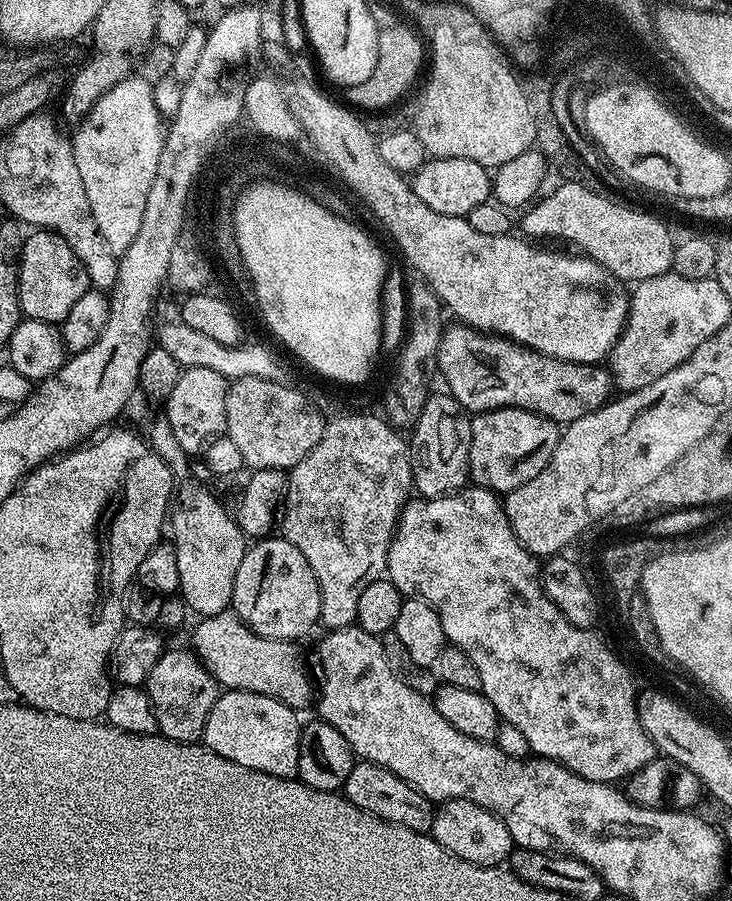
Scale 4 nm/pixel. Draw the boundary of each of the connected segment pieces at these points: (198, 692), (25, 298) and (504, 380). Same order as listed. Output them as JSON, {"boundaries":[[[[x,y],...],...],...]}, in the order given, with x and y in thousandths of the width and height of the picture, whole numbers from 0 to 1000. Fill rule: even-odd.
{"boundaries":[[[[231,718],[219,727],[202,749],[199,767],[210,788],[214,814],[228,821],[265,826],[277,818],[281,797],[298,771],[298,760],[266,723],[253,719]]],[[[64,255],[40,256],[38,266],[30,272],[30,279],[25,285],[27,300],[27,345],[37,354],[56,355],[72,362],[86,361],[90,349],[101,341],[101,335],[112,331],[112,326],[123,323],[120,305],[101,277],[77,257]]],[[[623,357],[619,364],[617,361],[608,363],[607,374],[601,377],[601,387],[596,391],[594,403],[598,405],[598,413],[601,408],[608,424],[612,425],[611,434],[645,459],[671,457],[673,453],[716,453],[720,457],[732,457],[746,466],[755,466],[762,473],[775,473],[801,459],[814,457],[824,448],[832,447],[839,435],[836,416],[827,407],[811,404],[781,404],[777,400],[742,395],[717,382],[657,368],[654,364],[641,363],[633,357]]]]}

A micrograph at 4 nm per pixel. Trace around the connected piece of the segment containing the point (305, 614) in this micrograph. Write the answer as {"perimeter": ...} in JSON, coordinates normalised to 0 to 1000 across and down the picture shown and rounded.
{"perimeter":[[[355,597],[337,609],[320,642],[316,674],[328,683],[328,687],[344,700],[363,708],[376,710],[414,711],[414,706],[437,693],[437,651],[434,642],[429,642],[429,633],[423,633],[423,624],[413,619],[413,614],[387,597]]]}

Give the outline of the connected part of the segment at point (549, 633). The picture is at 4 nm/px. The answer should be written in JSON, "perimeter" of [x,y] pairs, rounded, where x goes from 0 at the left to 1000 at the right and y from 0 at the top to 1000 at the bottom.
{"perimeter":[[[635,539],[627,546],[613,546],[611,550],[559,554],[545,567],[541,590],[530,607],[527,639],[538,650],[544,650],[544,655],[552,658],[553,663],[572,664],[587,673],[593,673],[604,690],[608,711],[619,719],[628,719],[637,726],[637,730],[648,735],[648,739],[653,743],[653,752],[658,752],[656,767],[664,775],[669,775],[669,779],[675,779],[675,788],[683,795],[684,800],[704,806],[716,816],[723,831],[734,840],[757,844],[802,866],[833,871],[847,868],[842,866],[857,867],[866,858],[876,857],[888,845],[896,842],[899,838],[896,828],[883,815],[874,800],[872,767],[869,768],[869,759],[863,756],[857,739],[831,720],[829,713],[820,707],[820,704],[807,697],[784,695],[768,681],[768,677],[762,677],[762,673],[751,668],[751,664],[743,658],[739,623],[728,617],[716,607],[716,603],[705,596],[689,569],[684,552],[671,542]]]}

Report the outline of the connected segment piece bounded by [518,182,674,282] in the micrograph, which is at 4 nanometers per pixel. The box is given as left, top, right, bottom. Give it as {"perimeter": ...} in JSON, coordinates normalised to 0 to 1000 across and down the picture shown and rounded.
{"perimeter":[[[775,202],[761,203],[761,209],[755,211],[754,214],[750,215],[749,219],[745,216],[742,220],[734,221],[731,225],[725,228],[714,236],[716,241],[709,241],[708,249],[716,252],[714,261],[721,264],[732,264],[727,262],[766,262],[770,266],[777,266],[781,271],[788,271],[791,279],[796,281],[796,283],[802,284],[805,289],[810,289],[811,291],[817,291],[820,294],[831,301],[840,310],[848,313],[859,313],[858,311],[863,311],[862,313],[873,313],[881,311],[883,309],[893,309],[895,306],[903,306],[906,302],[914,301],[918,295],[918,277],[921,274],[921,265],[918,266],[918,262],[913,259],[913,253],[906,249],[904,245],[900,244],[896,240],[889,240],[885,235],[873,235],[869,231],[857,231],[852,226],[846,226],[842,220],[817,220],[817,215],[811,215],[806,211],[801,211],[801,206],[790,206],[788,204],[777,204]]]}

